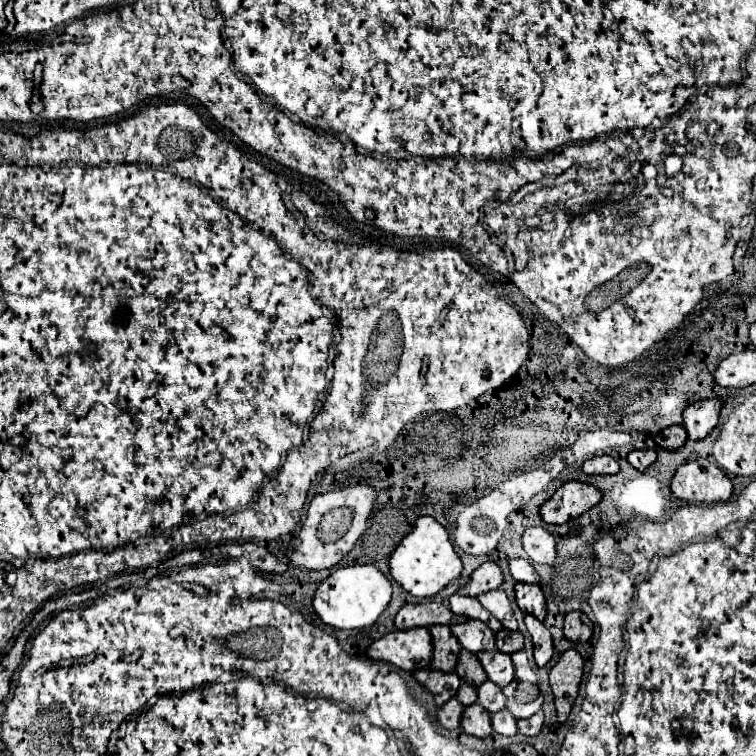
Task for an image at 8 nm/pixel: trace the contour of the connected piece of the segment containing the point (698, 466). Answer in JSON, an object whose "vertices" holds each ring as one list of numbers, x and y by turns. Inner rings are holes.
{"vertices":[[693,460,677,468,671,492,687,502,727,502,733,494,733,484,709,460]]}

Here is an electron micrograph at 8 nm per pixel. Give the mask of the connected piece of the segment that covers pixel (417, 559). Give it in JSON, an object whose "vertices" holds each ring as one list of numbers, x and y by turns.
{"vertices":[[421,516,411,534,407,534,401,544,395,548,391,560,391,576,413,596,431,598,437,596,447,584,461,578,463,562,461,556,453,550,449,532,431,516]]}

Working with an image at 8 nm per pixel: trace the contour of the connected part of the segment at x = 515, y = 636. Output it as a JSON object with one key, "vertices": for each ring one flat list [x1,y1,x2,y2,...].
{"vertices":[[507,628,499,630,495,634,495,640,497,640,497,650,505,652,505,654,513,654,513,652,523,650,523,642,525,642,521,632,509,632]]}

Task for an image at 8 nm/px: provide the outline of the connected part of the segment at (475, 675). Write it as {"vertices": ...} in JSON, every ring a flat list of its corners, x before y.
{"vertices":[[461,650,455,672,461,676,463,682,473,684,475,688,479,688,483,682,487,682,487,676,485,676,485,670,481,668,481,662,477,662,477,656,471,654,469,650]]}

